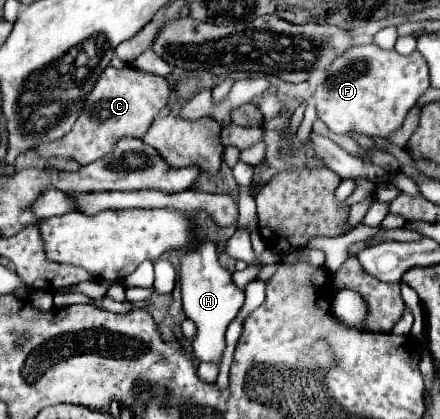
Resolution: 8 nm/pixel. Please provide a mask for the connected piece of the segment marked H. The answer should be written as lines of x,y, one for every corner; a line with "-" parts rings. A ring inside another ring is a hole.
207,241
199,249
181,257
181,293
183,293
183,311
189,321
195,323
197,331
193,337
193,357
199,363
215,363
219,365
225,353
225,331
229,323
237,317
243,307
245,293
239,289
231,273
223,269
217,261
217,247

